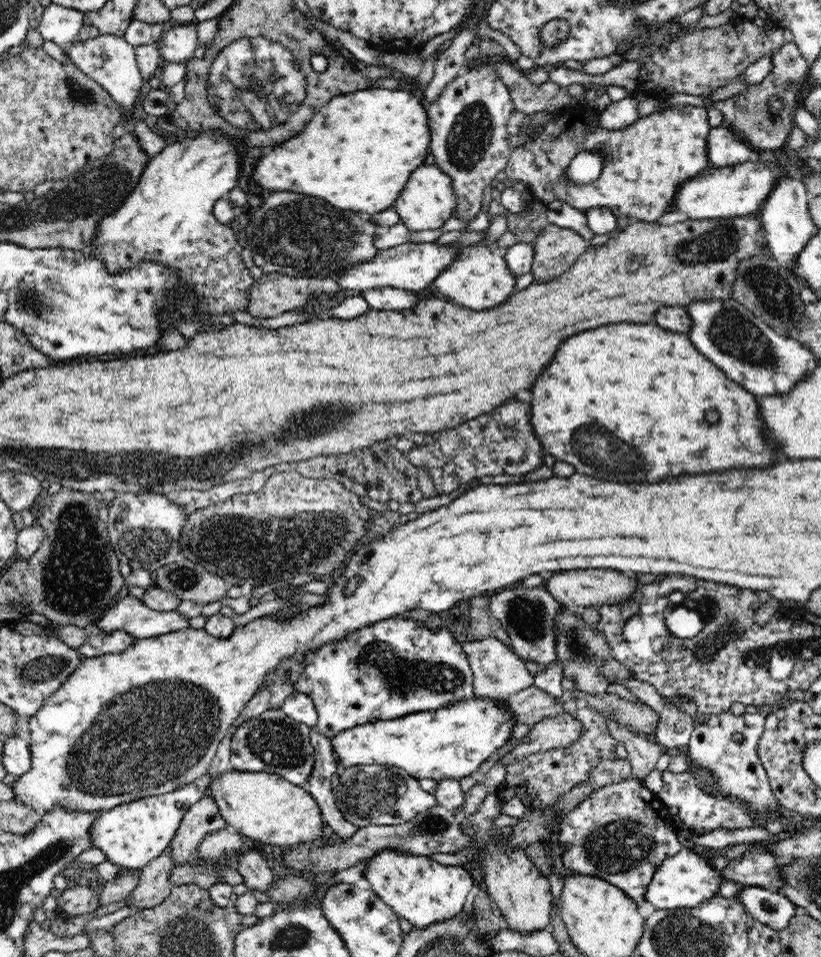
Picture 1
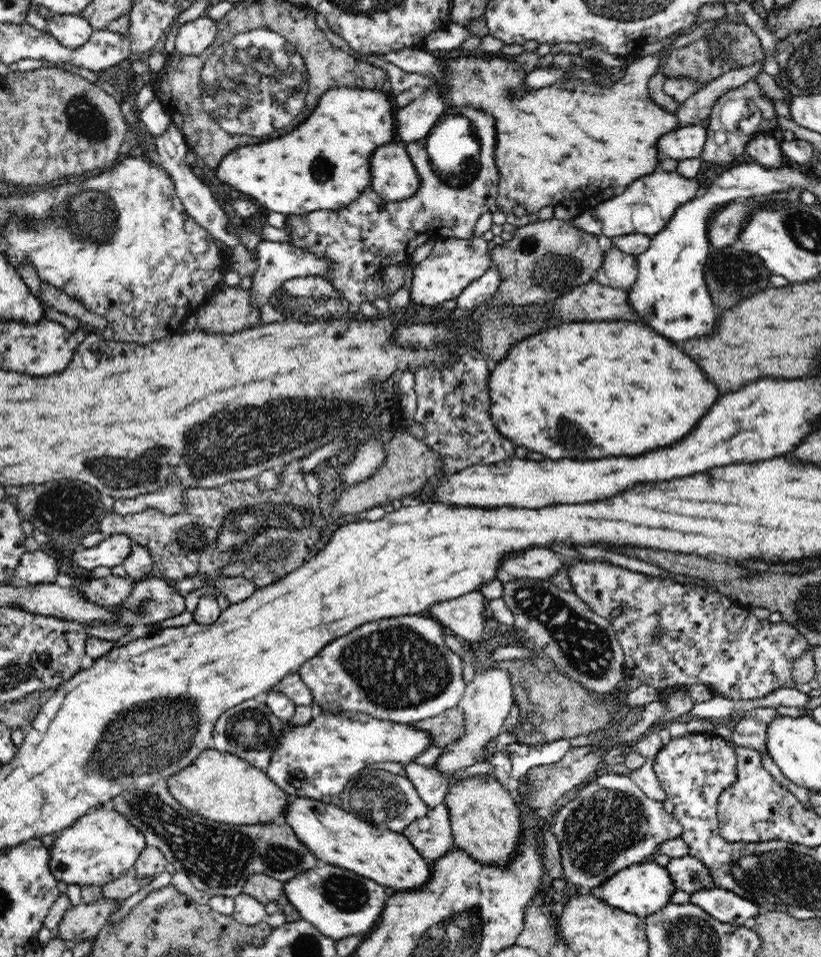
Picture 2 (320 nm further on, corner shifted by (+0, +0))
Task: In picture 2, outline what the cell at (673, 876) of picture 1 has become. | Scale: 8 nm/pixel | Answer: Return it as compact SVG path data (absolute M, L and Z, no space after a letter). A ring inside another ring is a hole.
M653 859L619 870L610 878L606 878L598 887L600 888L600 894L596 896L598 899L602 899L608 906L638 915L643 919L654 914L656 910L664 908L670 900L670 894L676 890L666 867L654 863Z

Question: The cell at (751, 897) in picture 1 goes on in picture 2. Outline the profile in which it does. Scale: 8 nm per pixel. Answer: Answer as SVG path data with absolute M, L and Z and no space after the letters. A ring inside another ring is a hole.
M718 887L690 893L690 903L702 907L716 920L732 925L748 925L760 913L758 905Z

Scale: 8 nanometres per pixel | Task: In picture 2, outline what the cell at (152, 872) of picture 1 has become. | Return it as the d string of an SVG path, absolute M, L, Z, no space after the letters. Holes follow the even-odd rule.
M102 897L99 901L79 903L62 914L57 936L66 940L85 941L96 936L107 923L110 912L118 908L118 901Z

